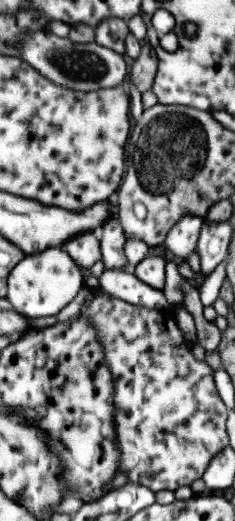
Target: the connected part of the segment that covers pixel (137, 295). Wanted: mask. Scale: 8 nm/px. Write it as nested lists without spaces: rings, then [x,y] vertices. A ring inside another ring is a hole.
[[[105,269],[99,278],[99,290],[146,309],[161,309],[169,305],[162,290],[139,281],[134,272],[126,269]]]

